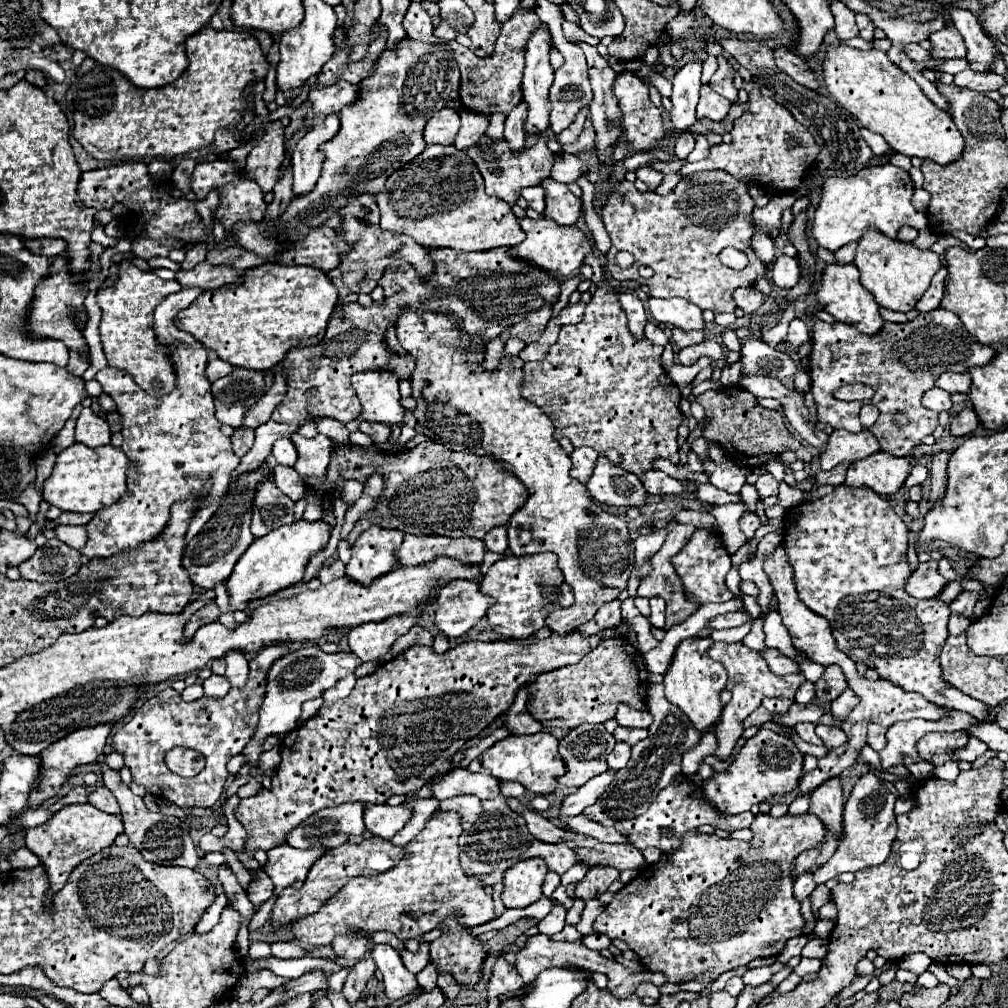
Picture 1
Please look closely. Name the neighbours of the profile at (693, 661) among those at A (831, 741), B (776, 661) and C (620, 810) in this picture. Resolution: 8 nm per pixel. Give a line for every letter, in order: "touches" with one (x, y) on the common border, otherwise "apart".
A: apart
B: apart
C: touches (681, 709)

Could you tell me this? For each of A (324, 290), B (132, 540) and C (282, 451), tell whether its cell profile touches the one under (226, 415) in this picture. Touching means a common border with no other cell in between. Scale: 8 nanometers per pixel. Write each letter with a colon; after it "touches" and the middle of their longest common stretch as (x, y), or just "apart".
A: touches (248, 368)
B: touches (214, 405)
C: apart

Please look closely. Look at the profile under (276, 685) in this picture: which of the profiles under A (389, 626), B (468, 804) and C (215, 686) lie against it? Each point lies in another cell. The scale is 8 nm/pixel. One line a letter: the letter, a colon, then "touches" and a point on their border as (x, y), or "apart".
A: touches (356, 656)
B: apart
C: apart

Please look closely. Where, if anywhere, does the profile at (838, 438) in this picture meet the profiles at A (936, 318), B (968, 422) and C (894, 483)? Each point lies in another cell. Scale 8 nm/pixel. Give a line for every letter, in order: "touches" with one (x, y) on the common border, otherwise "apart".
A: touches (848, 431)
B: apart
C: touches (865, 457)

